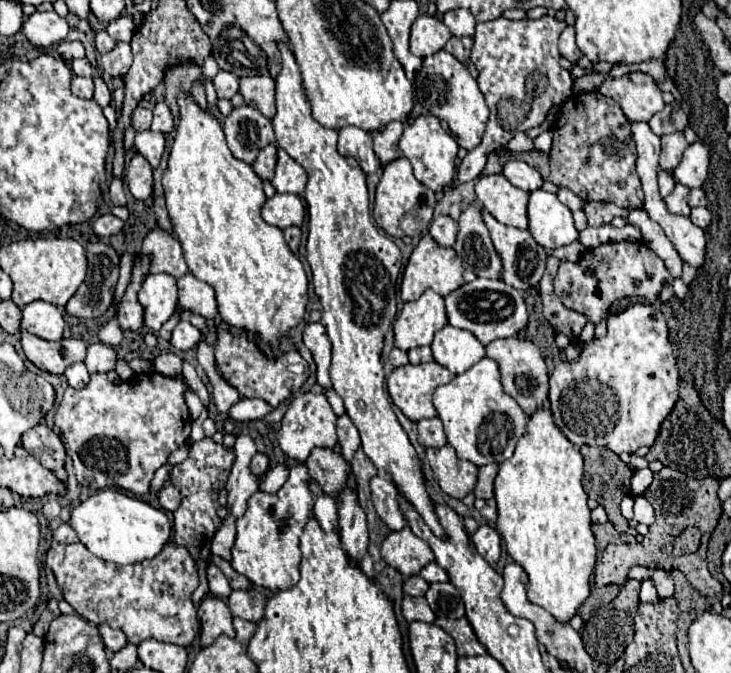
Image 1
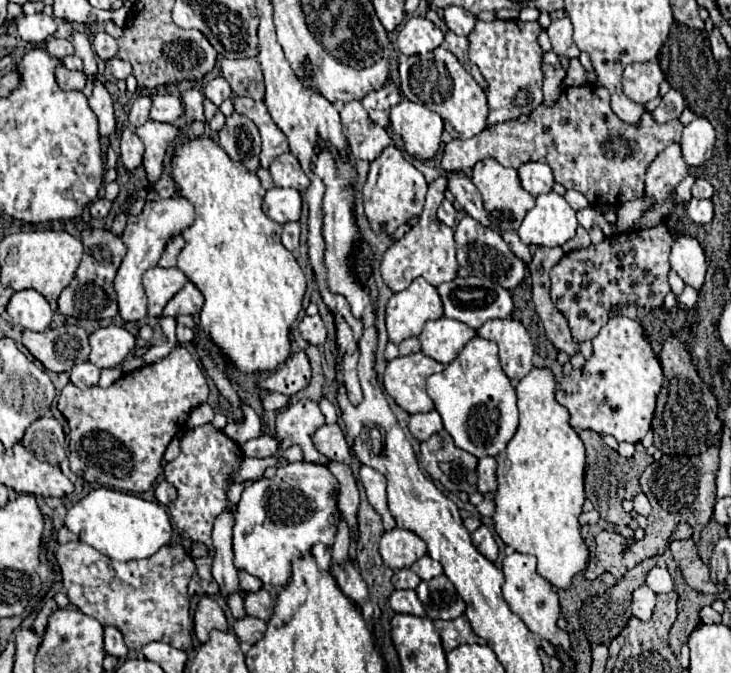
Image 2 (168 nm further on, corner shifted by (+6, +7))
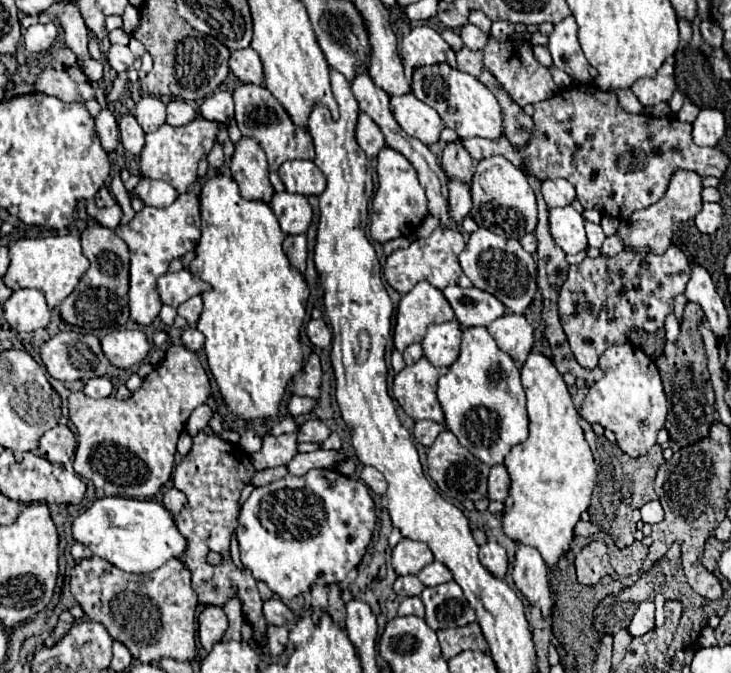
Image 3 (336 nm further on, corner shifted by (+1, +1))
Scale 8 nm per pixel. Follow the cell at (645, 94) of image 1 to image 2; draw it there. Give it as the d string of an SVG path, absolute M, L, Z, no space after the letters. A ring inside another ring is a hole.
M630 63L622 75L624 93L634 103L648 103L658 97L658 87L664 81L664 73L658 63Z

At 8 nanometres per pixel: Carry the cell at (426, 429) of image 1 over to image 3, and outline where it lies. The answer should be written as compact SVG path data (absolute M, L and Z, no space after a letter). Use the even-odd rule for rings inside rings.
M417 421L417 423L415 423L415 429L413 429L413 437L415 437L421 445L429 447L429 445L437 439L437 435L443 433L445 429L447 429L447 427L445 427L443 423L435 423L435 421Z

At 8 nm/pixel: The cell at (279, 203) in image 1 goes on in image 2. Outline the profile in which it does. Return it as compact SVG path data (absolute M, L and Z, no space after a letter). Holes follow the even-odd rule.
M274 187L274 189L266 191L262 209L276 223L298 221L300 219L300 209L302 209L302 197L296 189Z

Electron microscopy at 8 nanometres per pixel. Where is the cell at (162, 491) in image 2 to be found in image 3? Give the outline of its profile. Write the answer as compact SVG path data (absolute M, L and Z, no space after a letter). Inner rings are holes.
M171 487L171 489L165 493L165 497L163 497L163 505L165 505L173 515L179 513L179 511L185 507L185 503L187 503L185 495L183 495L179 489L175 489L175 487Z

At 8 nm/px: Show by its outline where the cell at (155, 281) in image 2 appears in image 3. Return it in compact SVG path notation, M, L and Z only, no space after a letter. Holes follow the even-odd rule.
M181 269L177 273L165 273L157 279L157 293L161 303L171 307L179 307L183 301L203 293L205 289L209 289L209 285L187 269Z

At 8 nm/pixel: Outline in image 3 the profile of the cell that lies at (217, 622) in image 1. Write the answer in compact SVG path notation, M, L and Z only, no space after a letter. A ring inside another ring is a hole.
M205 607L199 615L199 641L205 651L211 651L213 643L221 641L227 631L227 617L221 607Z

